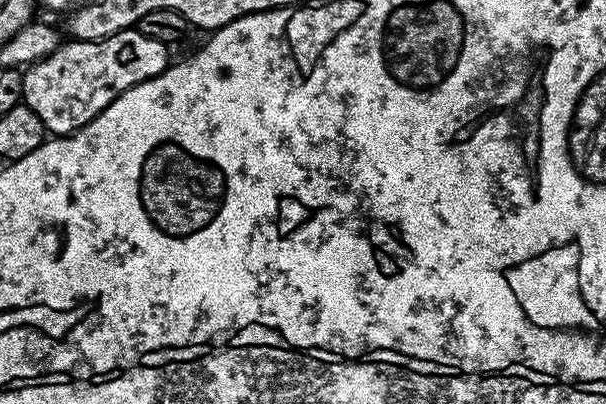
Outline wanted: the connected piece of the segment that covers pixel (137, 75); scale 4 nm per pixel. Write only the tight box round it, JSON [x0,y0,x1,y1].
[22,28,170,137]

